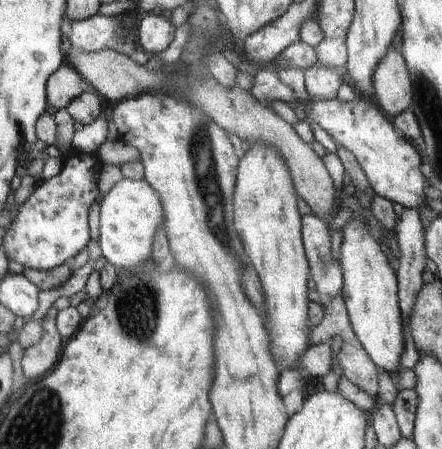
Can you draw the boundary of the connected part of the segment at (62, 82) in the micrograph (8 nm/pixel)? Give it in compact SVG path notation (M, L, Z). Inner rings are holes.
M67 62L49 80L49 103L58 111L67 109L79 96L92 91L96 91L96 88L88 80L84 80L84 76Z

